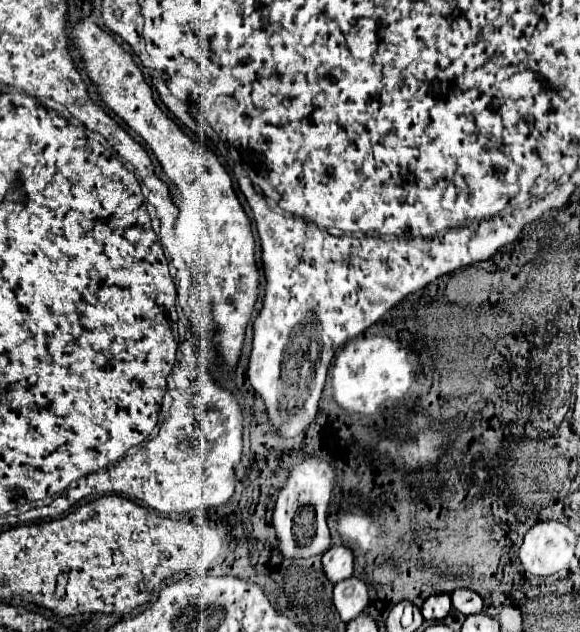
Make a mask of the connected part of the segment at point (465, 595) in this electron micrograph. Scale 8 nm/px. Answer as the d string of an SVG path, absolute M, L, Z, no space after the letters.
M457 588L453 594L451 594L451 600L453 600L453 608L459 610L461 614L469 616L469 614L477 614L483 610L483 600L477 592L469 590L469 588Z

